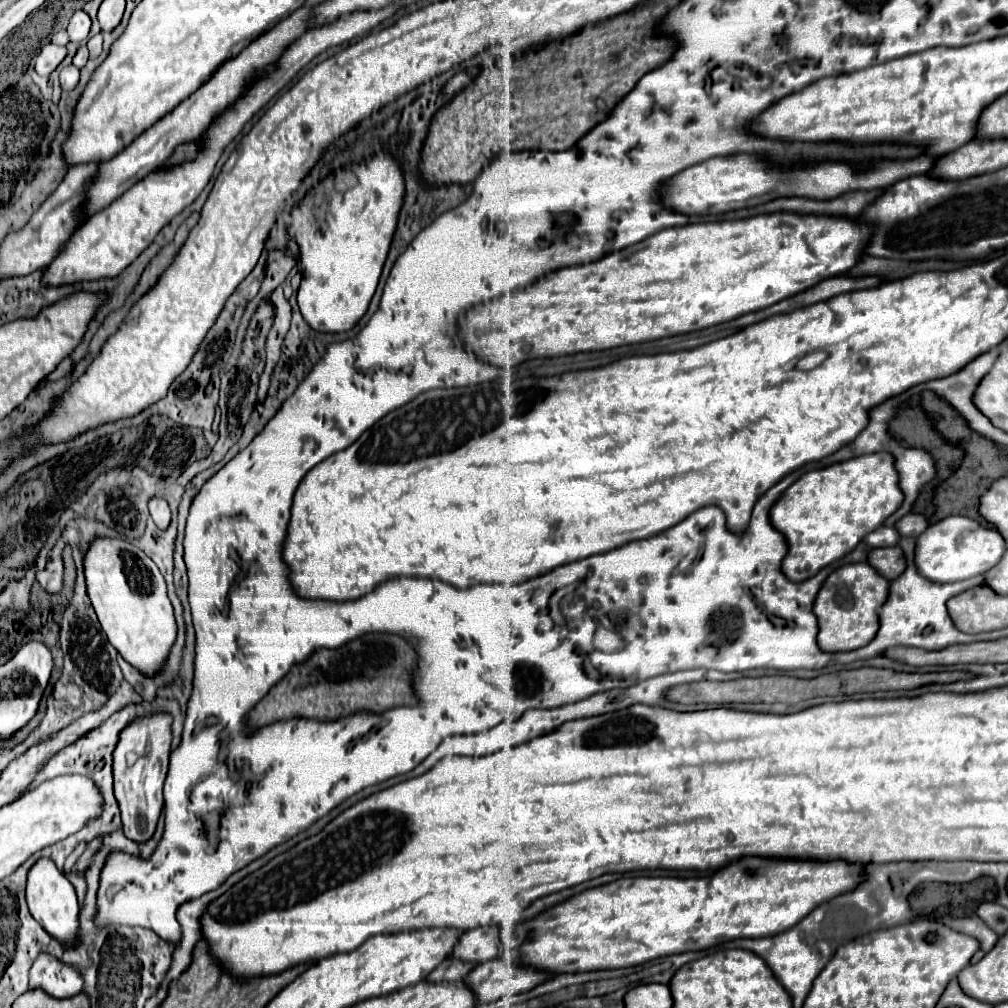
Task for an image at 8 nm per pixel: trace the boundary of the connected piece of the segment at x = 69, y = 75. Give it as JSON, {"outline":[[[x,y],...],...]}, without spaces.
{"outline":[[[73,64],[65,66],[60,72],[59,80],[63,91],[71,91],[71,88],[79,82],[79,70]]]}

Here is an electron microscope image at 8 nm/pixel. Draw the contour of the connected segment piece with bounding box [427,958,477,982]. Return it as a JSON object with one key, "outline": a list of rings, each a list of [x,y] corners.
{"outline":[[[447,958],[443,964],[439,964],[431,976],[427,980],[433,982],[441,982],[441,980],[459,980],[461,976],[465,976],[465,972],[469,972],[469,968],[475,968],[475,962],[463,962],[459,958]]]}

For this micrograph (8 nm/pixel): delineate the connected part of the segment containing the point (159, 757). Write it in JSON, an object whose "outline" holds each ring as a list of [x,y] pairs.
{"outline":[[[155,714],[151,718],[135,720],[129,724],[113,752],[113,776],[115,776],[115,798],[121,808],[123,832],[129,840],[143,844],[155,834],[159,814],[163,808],[163,782],[169,766],[169,744],[171,744],[171,716]]]}

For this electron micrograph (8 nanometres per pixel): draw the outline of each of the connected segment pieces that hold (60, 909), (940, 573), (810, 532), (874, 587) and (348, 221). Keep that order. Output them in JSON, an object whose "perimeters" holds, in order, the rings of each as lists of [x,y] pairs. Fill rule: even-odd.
{"perimeters":[[[[47,858],[37,860],[37,864],[29,870],[29,878],[27,878],[27,904],[29,904],[31,916],[55,940],[61,940],[61,946],[65,950],[75,948],[79,944],[79,902],[77,902],[75,888],[67,880],[67,876],[63,872],[59,872],[57,866],[51,860],[47,860]]],[[[949,516],[937,524],[931,524],[919,536],[915,562],[921,576],[929,580],[957,582],[989,572],[989,568],[993,568],[1003,558],[1005,552],[1007,552],[1007,544],[995,528],[985,528],[977,520],[967,516]]],[[[889,452],[863,454],[845,462],[831,464],[821,470],[811,470],[803,474],[795,484],[791,484],[783,496],[771,508],[771,524],[785,536],[789,552],[783,560],[783,574],[791,582],[803,582],[813,578],[821,568],[841,560],[873,530],[877,530],[901,504],[903,492],[899,488],[899,476],[895,470],[895,460]]],[[[869,562],[845,564],[829,574],[813,604],[813,614],[819,620],[819,648],[825,652],[847,652],[867,646],[879,630],[879,608],[885,604],[887,594],[889,580],[871,568]]],[[[379,152],[367,162],[355,164],[355,174],[359,182],[343,192],[335,186],[333,178],[325,178],[307,194],[307,198],[293,210],[291,216],[289,232],[299,244],[301,272],[303,272],[297,304],[301,308],[301,314],[305,316],[305,322],[311,328],[317,328],[317,332],[329,332],[329,334],[347,332],[365,316],[369,302],[377,290],[379,276],[397,226],[397,214],[403,204],[405,182],[399,164],[393,156]]]]}

